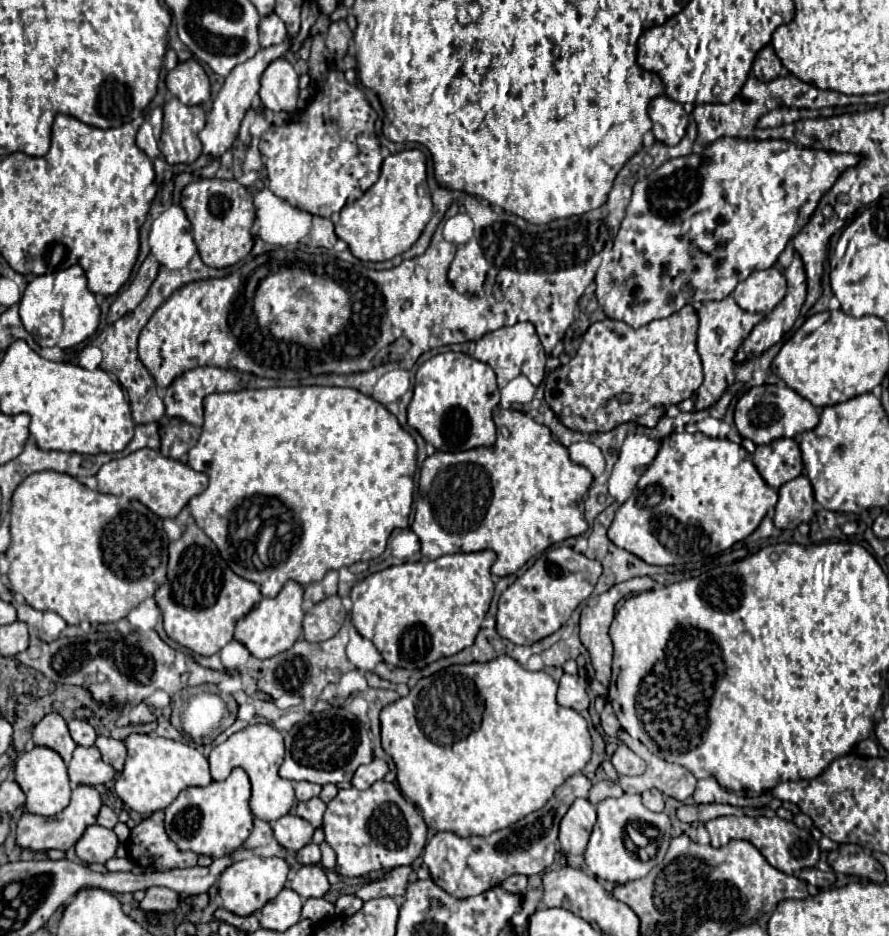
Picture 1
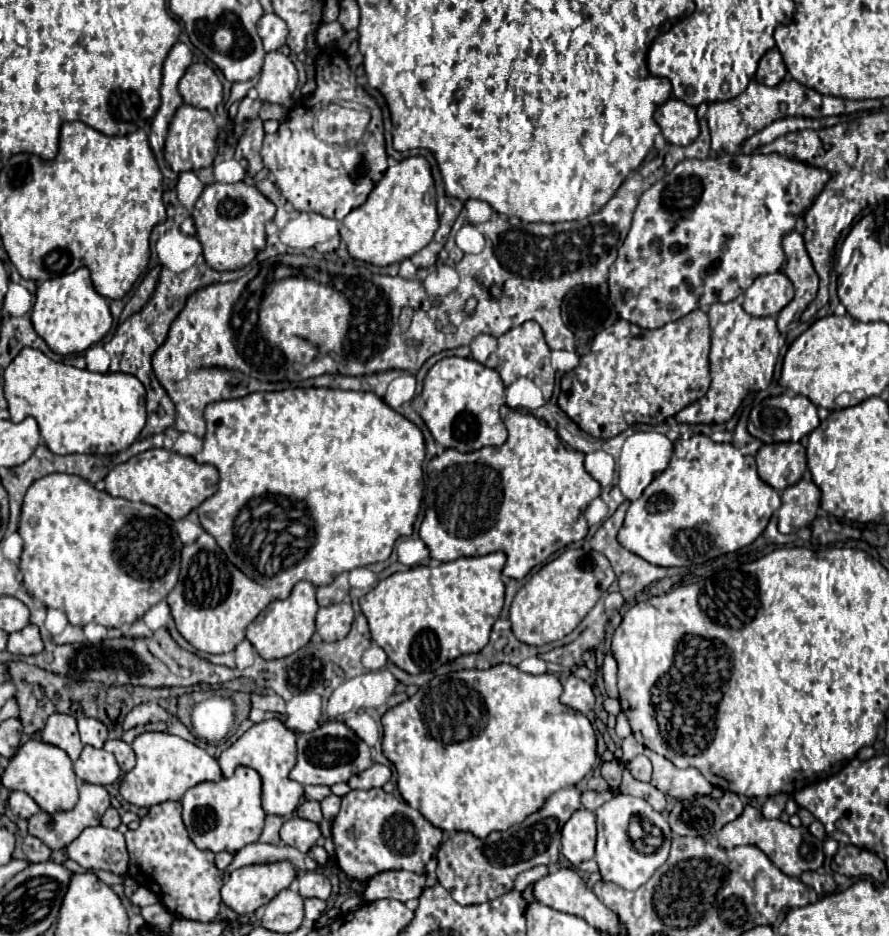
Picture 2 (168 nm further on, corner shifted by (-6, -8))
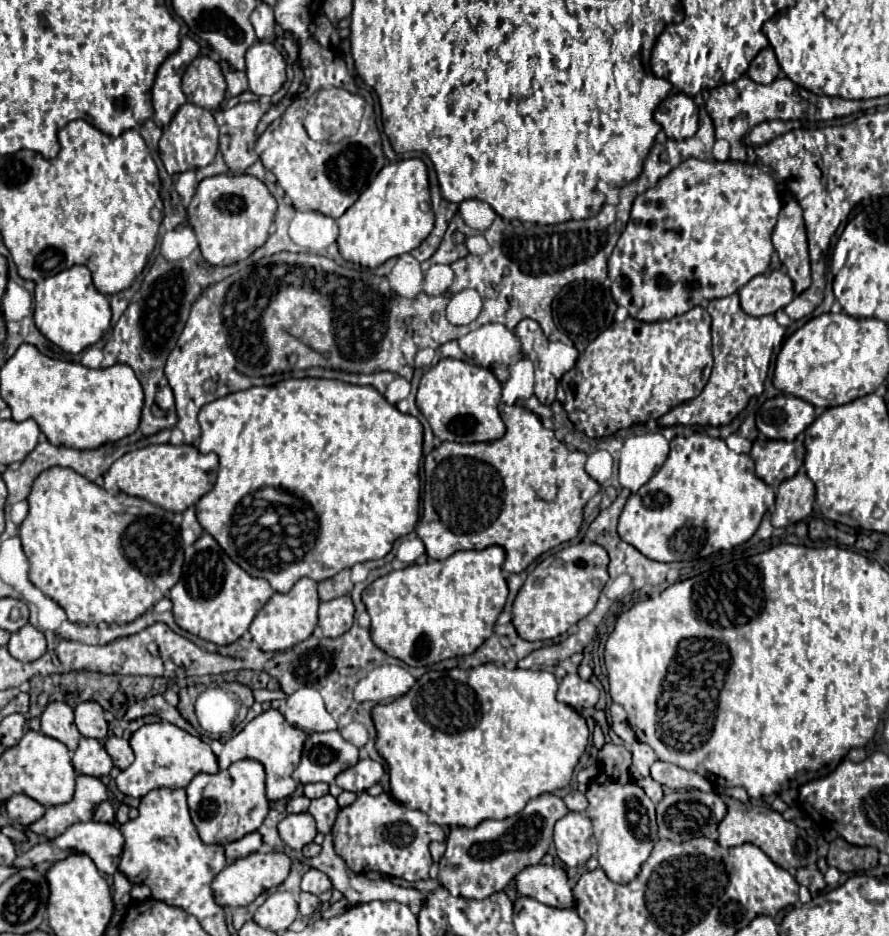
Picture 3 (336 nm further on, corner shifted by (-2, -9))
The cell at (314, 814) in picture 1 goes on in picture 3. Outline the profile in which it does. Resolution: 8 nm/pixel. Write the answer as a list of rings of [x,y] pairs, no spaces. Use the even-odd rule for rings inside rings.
[[[291,796],[287,800],[287,814],[299,814],[299,812],[307,812],[309,808],[309,798],[307,796]]]

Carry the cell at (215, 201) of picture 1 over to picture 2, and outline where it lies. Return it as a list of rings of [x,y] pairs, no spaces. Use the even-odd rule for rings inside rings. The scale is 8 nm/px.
[[[243,181],[231,185],[211,183],[203,189],[191,215],[207,265],[215,271],[235,271],[249,265],[265,247],[265,223],[273,219],[275,205],[257,187],[245,185]]]

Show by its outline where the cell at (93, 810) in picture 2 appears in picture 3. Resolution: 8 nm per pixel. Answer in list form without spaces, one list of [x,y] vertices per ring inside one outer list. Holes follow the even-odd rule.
[[[77,776],[77,790],[71,802],[61,806],[47,808],[45,816],[31,824],[29,828],[35,834],[45,836],[47,840],[59,836],[65,832],[71,824],[77,822],[89,822],[93,818],[95,806],[99,806],[103,800],[107,800],[107,788],[105,784],[95,776]]]

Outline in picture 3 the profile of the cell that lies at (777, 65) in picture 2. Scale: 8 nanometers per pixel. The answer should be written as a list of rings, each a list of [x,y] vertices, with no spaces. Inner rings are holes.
[[[767,46],[767,48],[763,48],[763,50],[755,56],[755,60],[749,64],[747,76],[749,76],[751,80],[759,82],[759,84],[771,84],[771,82],[777,78],[779,70],[781,70],[781,68],[779,68],[779,62],[777,62],[777,58],[775,58],[775,52],[773,52],[771,46]]]

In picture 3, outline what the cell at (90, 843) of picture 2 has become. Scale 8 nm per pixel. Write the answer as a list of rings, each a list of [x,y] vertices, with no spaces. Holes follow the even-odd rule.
[[[89,820],[89,822],[79,822],[79,824],[69,826],[63,834],[59,834],[53,840],[45,840],[45,842],[35,844],[29,852],[17,856],[13,866],[17,866],[17,868],[31,868],[31,866],[35,866],[39,862],[63,860],[69,854],[87,854],[95,862],[99,872],[115,874],[115,870],[119,866],[119,860],[121,860],[121,850],[123,850],[123,836],[121,836],[121,832],[119,832],[119,828],[115,824],[105,824],[105,822]]]

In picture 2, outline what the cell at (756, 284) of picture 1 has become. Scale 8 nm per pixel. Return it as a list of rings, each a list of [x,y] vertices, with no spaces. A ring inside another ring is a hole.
[[[783,273],[761,275],[743,295],[743,309],[753,317],[777,315],[793,299],[793,285]]]

